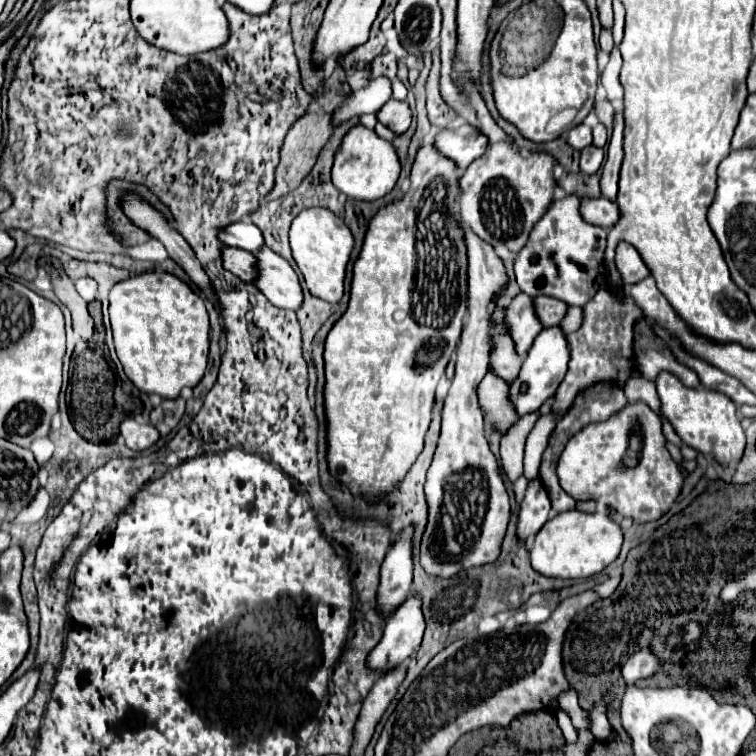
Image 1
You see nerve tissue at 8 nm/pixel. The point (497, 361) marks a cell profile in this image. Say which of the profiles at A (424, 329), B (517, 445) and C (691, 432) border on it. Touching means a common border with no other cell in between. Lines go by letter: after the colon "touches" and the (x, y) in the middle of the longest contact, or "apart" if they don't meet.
A: apart
B: apart
C: apart

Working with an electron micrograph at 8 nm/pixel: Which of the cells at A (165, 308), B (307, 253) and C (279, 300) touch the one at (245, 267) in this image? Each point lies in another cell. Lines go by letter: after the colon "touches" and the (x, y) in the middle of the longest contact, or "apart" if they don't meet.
A: apart
B: apart
C: touches (254, 266)

